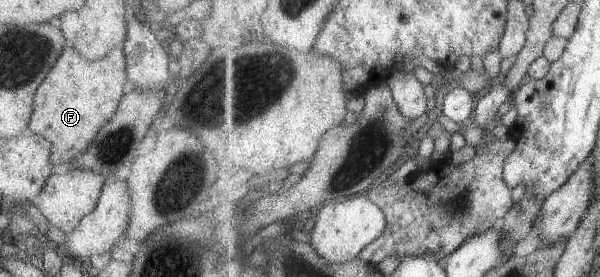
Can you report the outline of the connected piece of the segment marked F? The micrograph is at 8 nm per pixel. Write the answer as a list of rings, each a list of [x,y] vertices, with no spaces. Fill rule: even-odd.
[[[118,47],[103,58],[90,61],[74,49],[64,49],[46,79],[35,89],[27,131],[47,139],[53,171],[79,156],[94,141],[98,129],[112,117],[122,97],[122,81],[127,81],[125,67],[124,52]]]

